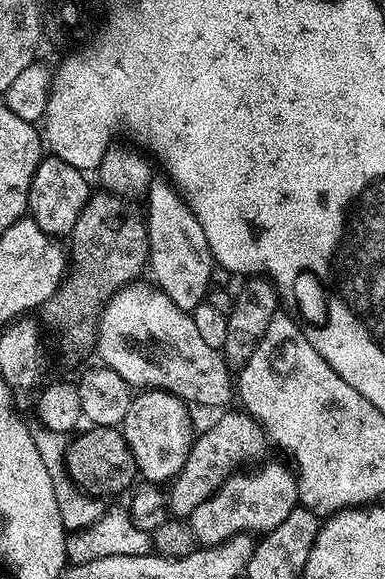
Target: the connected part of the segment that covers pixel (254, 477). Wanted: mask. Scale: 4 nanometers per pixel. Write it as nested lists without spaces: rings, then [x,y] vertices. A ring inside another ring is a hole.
[[[263,461],[259,470],[250,470],[247,474],[235,472],[219,486],[218,490],[204,504],[196,508],[188,519],[190,530],[203,547],[218,546],[237,534],[265,532],[276,528],[299,505],[298,480],[295,471],[289,465]]]

